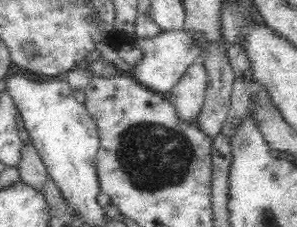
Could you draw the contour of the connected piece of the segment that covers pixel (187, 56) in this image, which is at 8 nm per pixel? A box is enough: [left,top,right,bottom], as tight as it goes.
[131,30,199,95]

